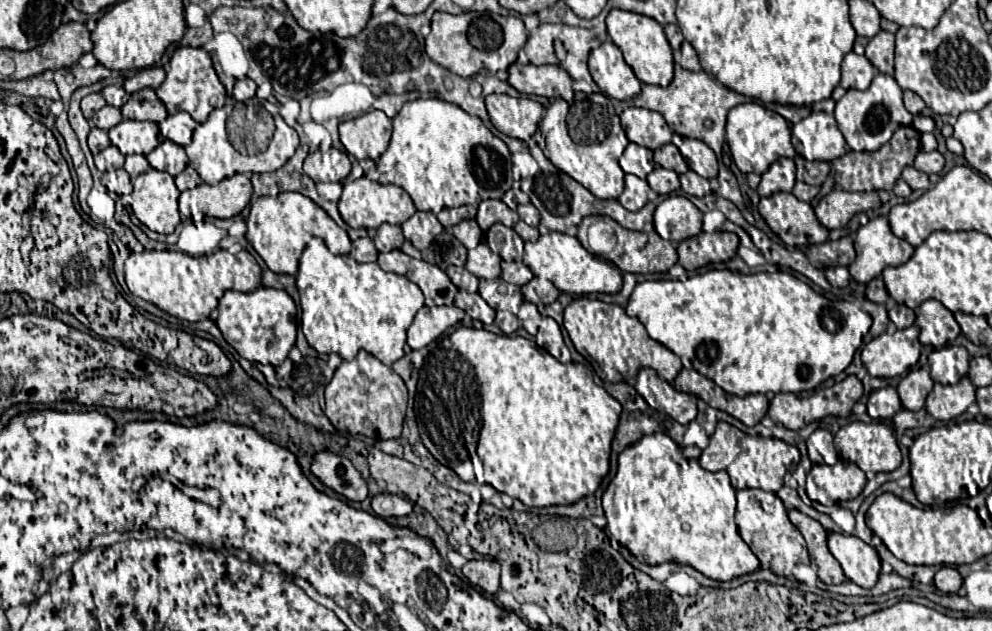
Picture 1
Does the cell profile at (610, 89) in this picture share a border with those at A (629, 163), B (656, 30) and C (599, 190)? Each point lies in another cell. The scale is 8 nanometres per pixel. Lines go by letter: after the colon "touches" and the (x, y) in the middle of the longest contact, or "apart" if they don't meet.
A: apart
B: touches (625, 61)
C: touches (606, 95)

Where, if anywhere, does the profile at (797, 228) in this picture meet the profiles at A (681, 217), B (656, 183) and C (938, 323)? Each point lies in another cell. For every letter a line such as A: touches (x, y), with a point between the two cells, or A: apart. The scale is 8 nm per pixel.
A: apart
B: apart
C: apart

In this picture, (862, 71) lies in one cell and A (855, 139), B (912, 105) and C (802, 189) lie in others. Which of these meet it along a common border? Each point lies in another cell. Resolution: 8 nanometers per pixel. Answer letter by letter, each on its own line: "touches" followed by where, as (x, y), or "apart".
A: touches (866, 88)
B: apart
C: apart

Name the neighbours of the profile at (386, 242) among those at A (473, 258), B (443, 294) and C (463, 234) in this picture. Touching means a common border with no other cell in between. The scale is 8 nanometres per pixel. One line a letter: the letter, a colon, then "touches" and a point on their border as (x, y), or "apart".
A: apart
B: touches (390, 250)
C: apart

